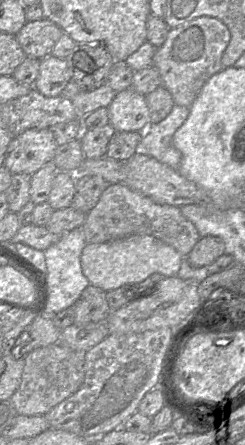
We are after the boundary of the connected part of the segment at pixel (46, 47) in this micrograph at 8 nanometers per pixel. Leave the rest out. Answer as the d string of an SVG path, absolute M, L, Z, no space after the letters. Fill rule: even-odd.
M49 19L26 21L16 38L27 57L42 59L50 55L62 29Z

